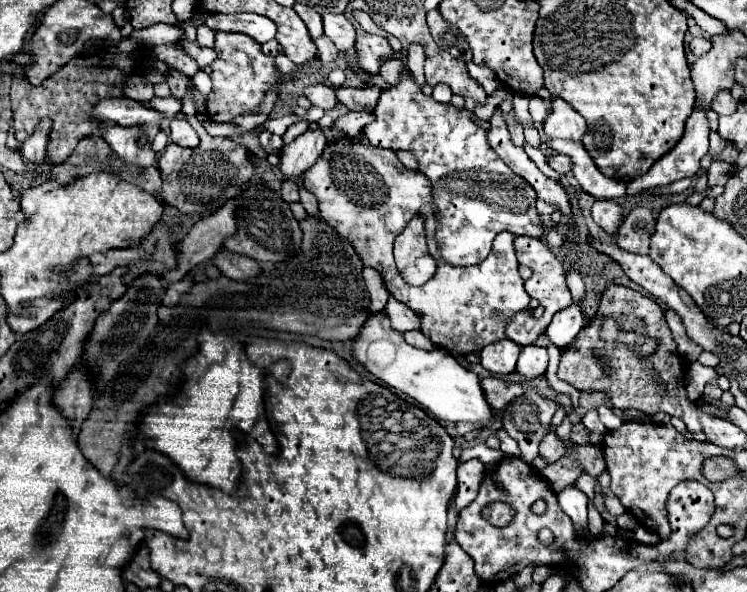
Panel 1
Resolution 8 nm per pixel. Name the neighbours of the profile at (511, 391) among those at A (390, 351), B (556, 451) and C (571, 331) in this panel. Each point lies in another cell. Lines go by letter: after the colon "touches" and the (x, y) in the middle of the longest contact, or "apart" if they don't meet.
A: touches (485, 398)
B: apart
C: apart

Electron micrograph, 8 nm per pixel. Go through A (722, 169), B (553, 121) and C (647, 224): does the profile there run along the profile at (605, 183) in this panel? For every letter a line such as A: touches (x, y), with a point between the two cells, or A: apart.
A: apart
B: touches (564, 138)
C: apart

